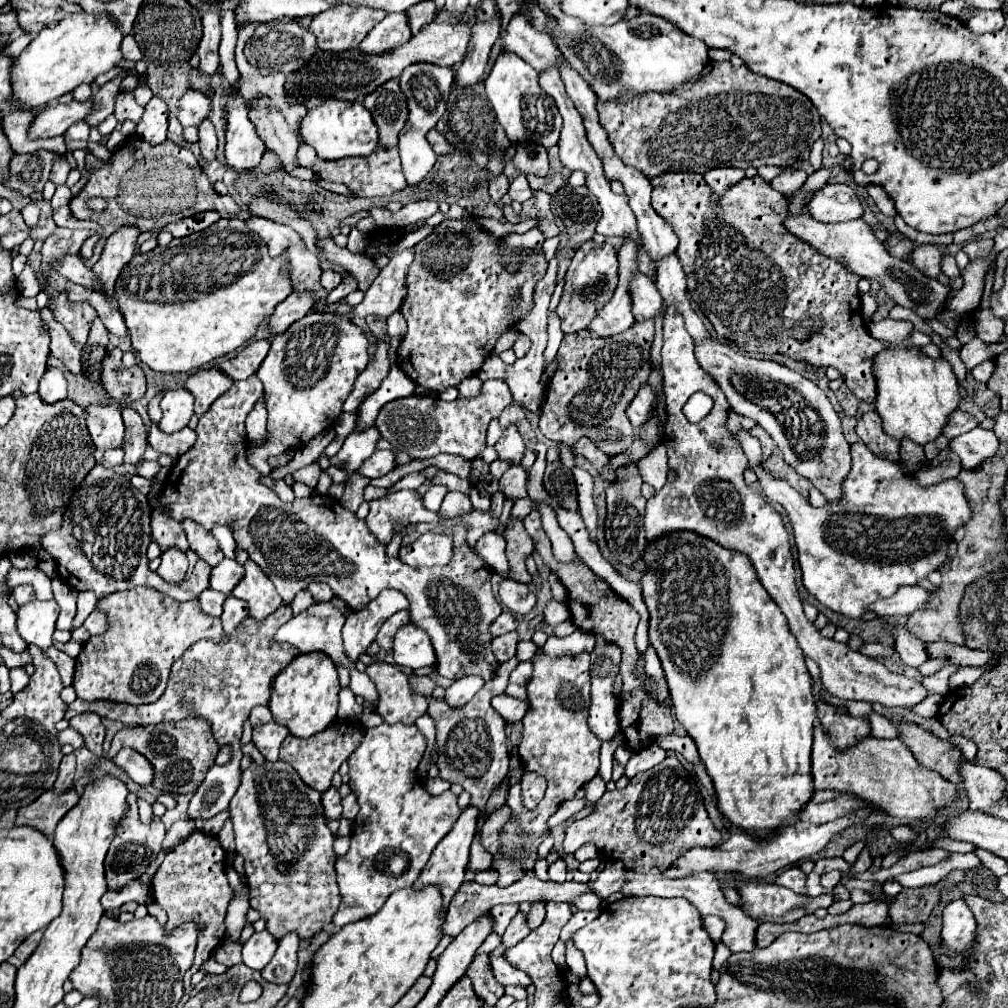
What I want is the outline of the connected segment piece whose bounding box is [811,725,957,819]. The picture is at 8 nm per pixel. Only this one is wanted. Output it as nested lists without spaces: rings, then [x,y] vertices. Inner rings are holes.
[[[817,725],[813,733],[811,773],[815,789],[853,793],[861,801],[875,803],[893,817],[905,819],[929,819],[935,815],[935,809],[951,803],[957,795],[957,785],[945,781],[937,771],[921,767],[899,739],[877,739],[869,735],[853,747],[839,751],[823,725]]]

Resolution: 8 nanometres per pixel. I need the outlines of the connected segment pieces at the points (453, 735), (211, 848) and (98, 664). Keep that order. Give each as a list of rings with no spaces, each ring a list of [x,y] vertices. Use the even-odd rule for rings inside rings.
[[[509,659],[499,665],[499,673],[481,689],[467,705],[453,709],[445,699],[429,699],[427,715],[435,721],[437,727],[437,767],[439,777],[461,785],[471,795],[471,805],[479,807],[485,813],[485,803],[491,795],[491,789],[503,781],[509,771],[509,749],[505,739],[505,719],[491,707],[491,697],[505,693],[507,677],[517,667],[517,659]]]
[[[201,831],[191,833],[185,841],[181,841],[175,849],[171,849],[163,863],[159,865],[157,873],[151,879],[153,899],[155,903],[165,909],[169,915],[169,927],[175,927],[175,921],[193,921],[203,931],[199,933],[197,953],[191,969],[185,973],[185,991],[191,993],[191,975],[211,959],[215,947],[225,937],[225,913],[227,905],[233,899],[233,891],[225,877],[225,849],[219,845],[215,835],[207,835]]]
[[[133,587],[123,593],[113,593],[97,601],[97,609],[109,615],[109,629],[103,635],[89,637],[77,655],[73,687],[77,697],[113,699],[133,705],[155,703],[165,687],[171,665],[199,639],[225,637],[219,617],[201,613],[199,599],[175,601],[169,595],[149,587]]]

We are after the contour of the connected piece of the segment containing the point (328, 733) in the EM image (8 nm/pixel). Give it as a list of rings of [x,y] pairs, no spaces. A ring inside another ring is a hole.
[[[327,727],[323,733],[317,733],[309,739],[301,739],[301,737],[293,737],[293,735],[287,735],[285,741],[281,743],[281,753],[279,753],[279,759],[293,765],[297,769],[297,773],[301,775],[301,779],[317,789],[317,791],[325,791],[331,787],[331,777],[333,773],[339,769],[339,765],[351,755],[351,741],[347,737],[347,733],[343,733],[341,729],[337,727]]]

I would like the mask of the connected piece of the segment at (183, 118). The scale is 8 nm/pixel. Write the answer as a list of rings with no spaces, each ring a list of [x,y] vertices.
[[[189,89],[179,101],[179,121],[185,127],[199,125],[201,121],[205,121],[209,117],[211,109],[213,109],[211,99],[207,95],[203,95],[201,91]]]

